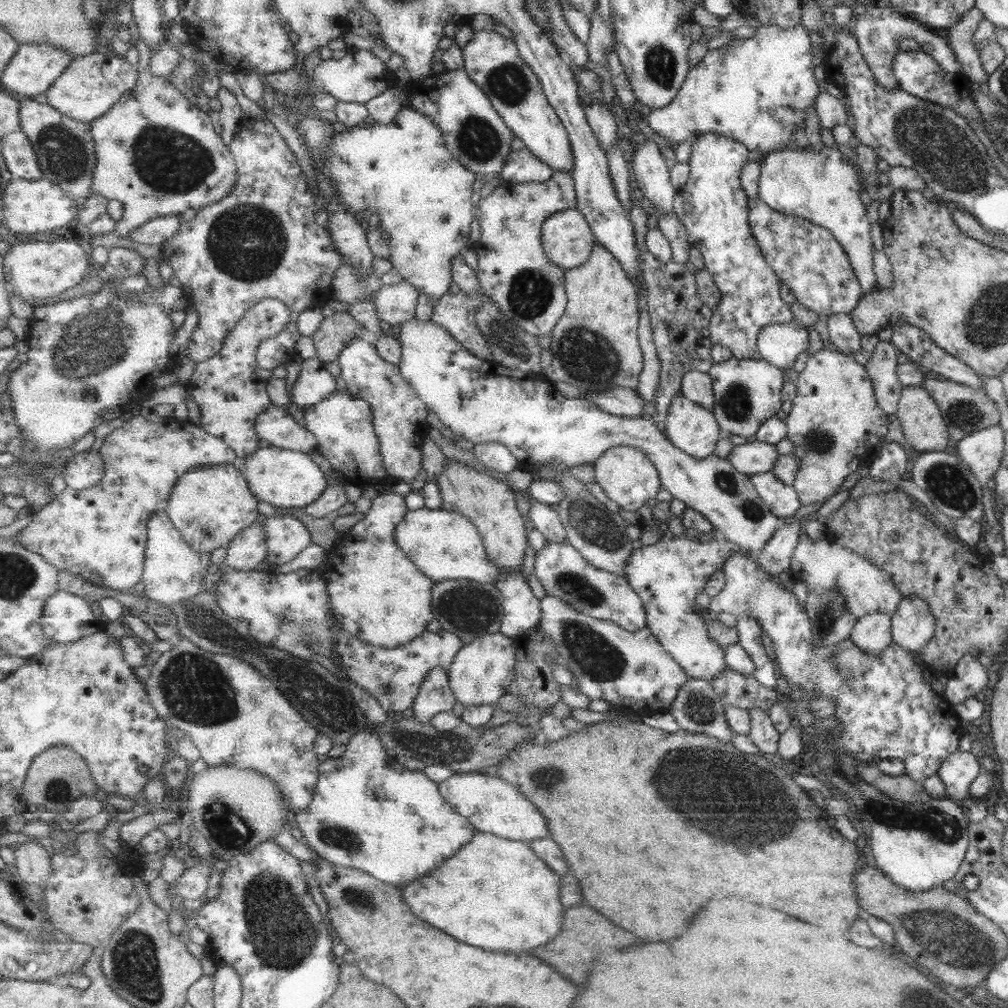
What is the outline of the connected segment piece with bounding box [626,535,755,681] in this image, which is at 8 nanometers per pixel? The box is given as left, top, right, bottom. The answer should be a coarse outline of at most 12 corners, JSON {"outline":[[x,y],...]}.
{"outline":[[669,535],[626,566],[649,627],[690,677],[728,669],[694,598],[732,552]]}

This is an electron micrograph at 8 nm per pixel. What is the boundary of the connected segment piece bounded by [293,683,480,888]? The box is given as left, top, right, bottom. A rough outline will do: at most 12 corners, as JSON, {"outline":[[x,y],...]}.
{"outline":[[378,726],[324,761],[294,814],[323,859],[402,888],[480,830]]}

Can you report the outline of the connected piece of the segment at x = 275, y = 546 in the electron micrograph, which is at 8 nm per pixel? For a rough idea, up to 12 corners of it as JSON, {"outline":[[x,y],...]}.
{"outline":[[280,514],[262,519],[274,569],[313,545],[302,519]]}

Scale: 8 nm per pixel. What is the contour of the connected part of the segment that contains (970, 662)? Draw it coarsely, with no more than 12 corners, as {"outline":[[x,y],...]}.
{"outline":[[964,654],[942,696],[951,704],[974,697],[988,685],[988,672]]}

